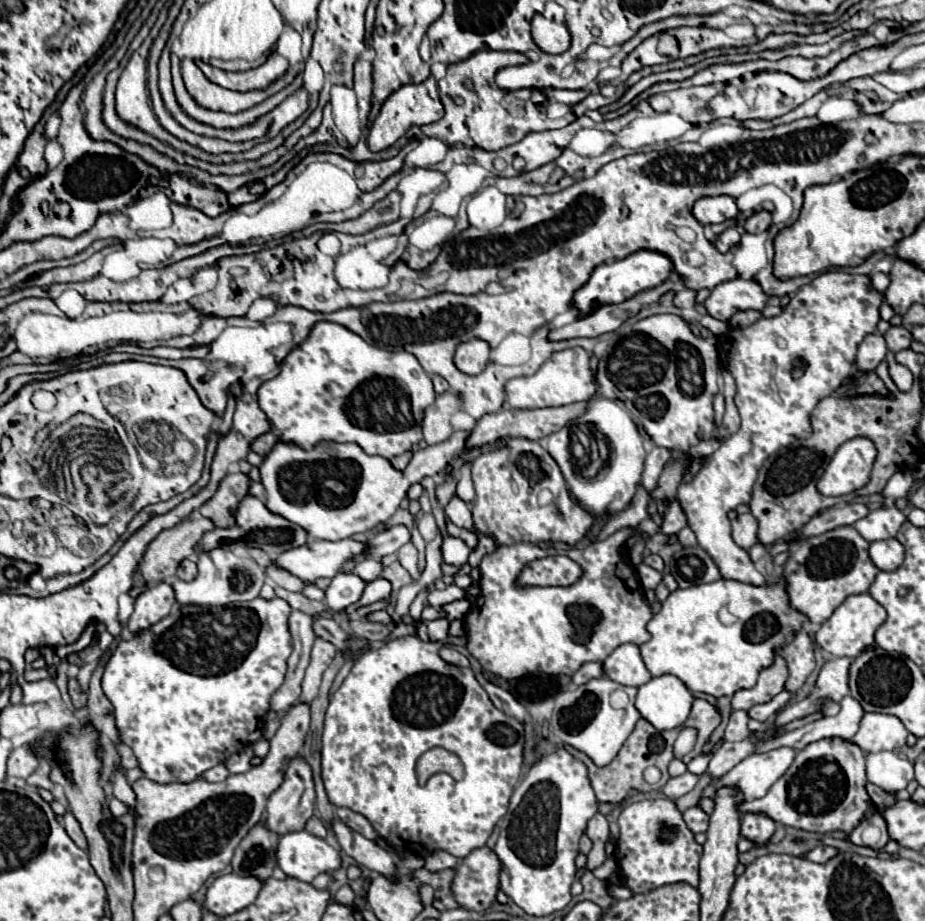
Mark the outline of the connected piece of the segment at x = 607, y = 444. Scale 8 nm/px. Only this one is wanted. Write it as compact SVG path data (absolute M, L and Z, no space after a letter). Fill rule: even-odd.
M591 399L583 415L549 435L547 451L561 467L573 499L593 515L625 509L639 487L645 459L641 435L631 415L611 399Z

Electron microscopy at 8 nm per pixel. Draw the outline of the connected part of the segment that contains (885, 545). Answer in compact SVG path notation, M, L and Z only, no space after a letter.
M885 539L885 541L871 543L869 555L881 571L895 571L903 563L903 547L897 539Z

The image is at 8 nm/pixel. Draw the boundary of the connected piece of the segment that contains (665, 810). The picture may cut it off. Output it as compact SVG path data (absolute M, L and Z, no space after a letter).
M647 799L639 803L631 803L619 815L619 841L615 849L615 857L621 867L623 883L633 893L649 893L669 883L685 881L697 888L699 885L699 860L703 853L702 845L695 843L693 833L681 823L665 825L665 821L683 821L671 799Z

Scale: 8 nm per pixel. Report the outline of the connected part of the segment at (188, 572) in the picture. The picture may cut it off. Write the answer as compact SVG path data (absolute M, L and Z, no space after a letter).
M185 559L177 569L177 577L183 581L191 581L191 579L195 579L195 575L197 575L197 567L191 559Z

